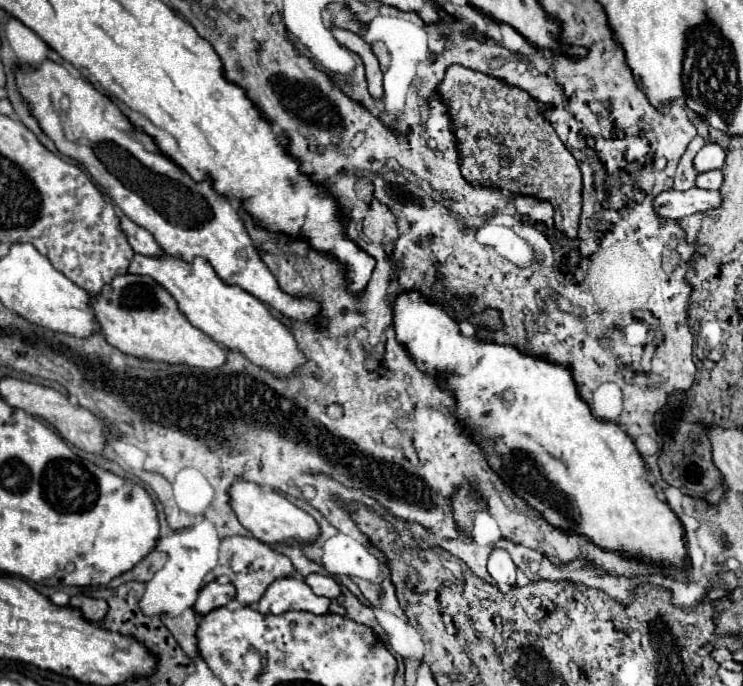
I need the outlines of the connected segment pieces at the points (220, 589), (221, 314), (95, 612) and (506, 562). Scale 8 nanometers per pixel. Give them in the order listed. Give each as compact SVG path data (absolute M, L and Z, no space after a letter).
M212 581L208 583L202 591L200 591L200 597L198 601L194 603L194 611L198 615L206 615L210 613L212 609L218 609L218 607L224 607L228 601L232 601L236 595L236 589L232 583L218 583L218 581Z
M134 255L128 271L156 279L178 301L180 311L190 319L194 327L204 331L218 345L230 351L240 351L254 365L270 371L274 377L288 379L298 367L306 363L306 357L300 351L290 327L244 289L222 283L210 263L202 257L196 257L194 263L186 263L170 255L164 255L160 259Z
M78 595L72 599L72 603L82 609L84 617L92 623L100 623L104 619L104 615L108 613L108 603L104 599L94 599L94 597L86 597L86 595Z
M492 549L488 557L488 573L502 587L514 587L516 583L516 565L504 549Z

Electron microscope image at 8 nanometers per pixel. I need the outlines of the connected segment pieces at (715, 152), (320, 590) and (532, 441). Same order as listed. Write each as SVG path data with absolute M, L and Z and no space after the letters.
M706 143L706 145L698 151L698 155L694 157L694 169L696 169L698 173L720 169L720 167L724 165L724 157L726 157L726 151L724 151L720 145Z
M312 573L312 575L304 577L304 581L308 583L308 587L310 587L316 595L322 595L322 597L328 597L328 599L340 597L340 585L336 583L336 579L328 577L328 575Z
M412 291L412 293L402 293L394 307L394 327L396 327L396 339L400 343L406 345L408 353L412 355L412 359L416 361L416 365L430 373L436 375L436 371L450 371L450 377L446 381L446 387L450 391L456 393L456 417L458 421L464 425L466 433L474 437L474 441L478 441L486 453L486 461L492 465L492 469L536 511L540 511L544 515L544 519L564 531L572 531L572 533L580 533L590 537L598 547L606 549L606 551L624 551L626 557L638 557L644 563L660 563L660 565L684 565L684 555L686 555L686 547L684 547L684 527L678 519L678 515L670 509L668 503L660 501L656 497L654 487L644 479L644 461L638 453L638 449L634 447L634 441L616 425L616 423L608 423L608 421L600 421L590 413L590 407L576 395L576 387L570 375L570 369L564 365L554 365L548 363L544 359L536 359L530 355L524 355L522 351L518 351L516 347L506 347L506 345L496 345L496 343L486 343L480 341L476 337L464 337L460 333L458 323L454 321L454 317L450 315L450 309L446 305L438 305L438 303L428 303L424 297L420 297L420 293Z

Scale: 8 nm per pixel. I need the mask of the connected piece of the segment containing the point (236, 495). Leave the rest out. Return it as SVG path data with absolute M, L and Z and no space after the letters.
M240 481L230 487L232 507L236 511L238 521L264 545L300 545L300 543L314 543L320 537L320 527L312 515L292 505L284 495L276 491L264 491L254 483Z

